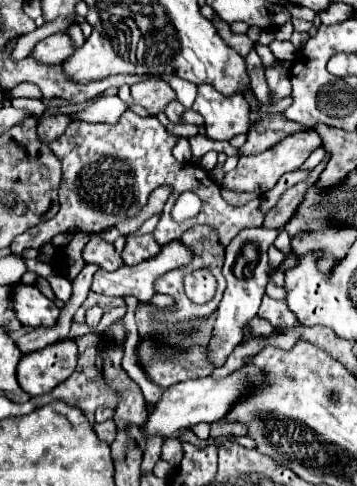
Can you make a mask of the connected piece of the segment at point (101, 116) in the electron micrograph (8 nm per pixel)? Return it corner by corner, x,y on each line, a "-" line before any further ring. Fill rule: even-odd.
103,96
97,102
93,102
91,106
77,110
75,112
75,120
83,120
83,122
91,122
91,124
117,124
119,116
127,110
127,106
119,100
119,96

